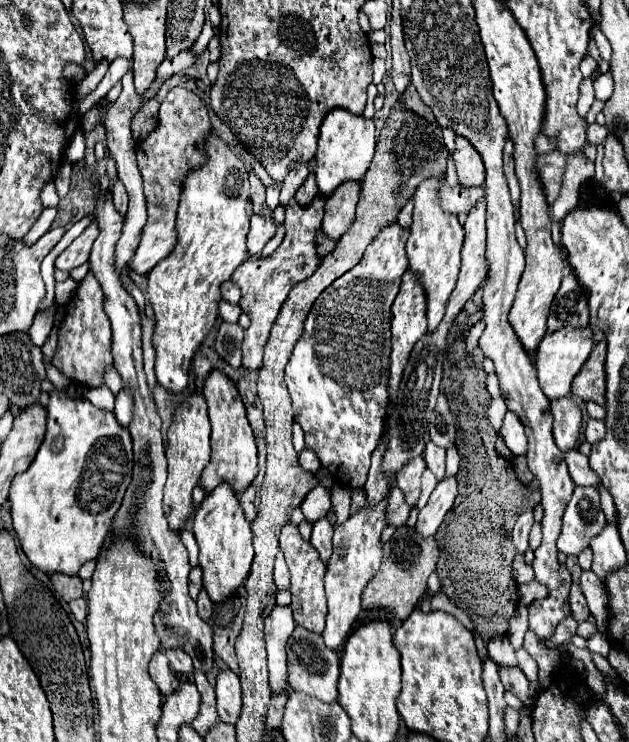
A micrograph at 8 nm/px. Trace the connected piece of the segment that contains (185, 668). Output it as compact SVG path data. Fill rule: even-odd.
M169 649L167 659L169 659L169 665L175 673L185 673L187 675L187 673L193 671L193 659L181 649Z

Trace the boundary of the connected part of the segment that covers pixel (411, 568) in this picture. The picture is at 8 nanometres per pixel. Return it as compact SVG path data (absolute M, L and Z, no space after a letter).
M399 527L393 533L393 539L383 545L383 563L375 579L363 589L363 609L389 609L395 619L405 619L427 593L427 577L435 571L439 559L439 545L435 537L423 539L413 527Z

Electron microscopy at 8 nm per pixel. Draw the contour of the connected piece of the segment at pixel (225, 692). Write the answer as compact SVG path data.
M225 669L217 675L215 683L217 693L217 713L219 719L225 723L235 725L241 713L241 685L239 675L235 675L231 669Z

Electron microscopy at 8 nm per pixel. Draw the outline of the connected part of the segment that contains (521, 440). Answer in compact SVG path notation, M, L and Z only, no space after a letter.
M507 411L501 427L501 435L505 439L505 445L515 453L515 455L525 455L527 453L527 435L523 423L519 423L519 417L513 411Z

